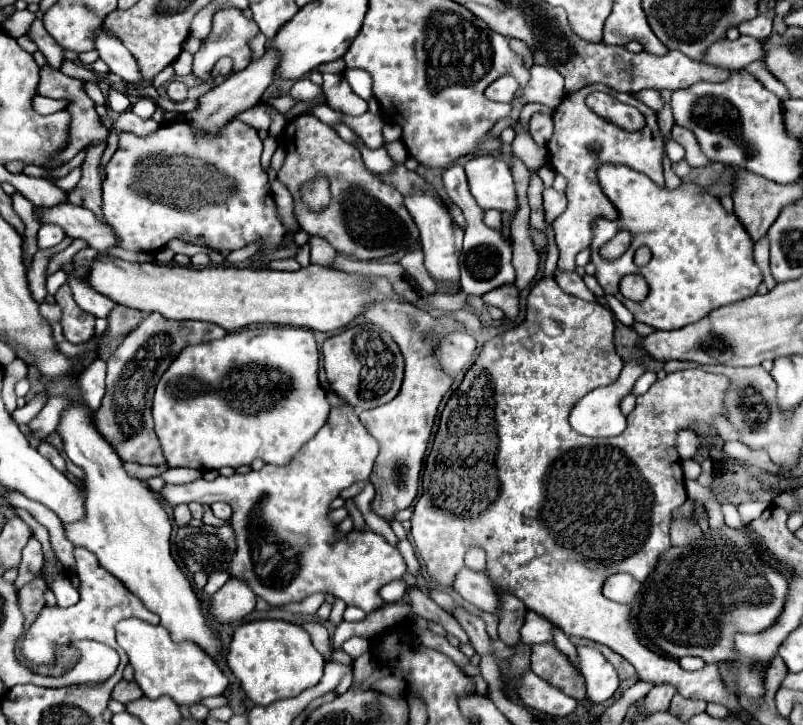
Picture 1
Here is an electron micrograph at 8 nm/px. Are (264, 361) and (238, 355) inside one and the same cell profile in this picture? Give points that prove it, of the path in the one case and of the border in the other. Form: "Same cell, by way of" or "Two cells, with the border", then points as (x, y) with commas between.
Same cell, by way of (252, 352)

